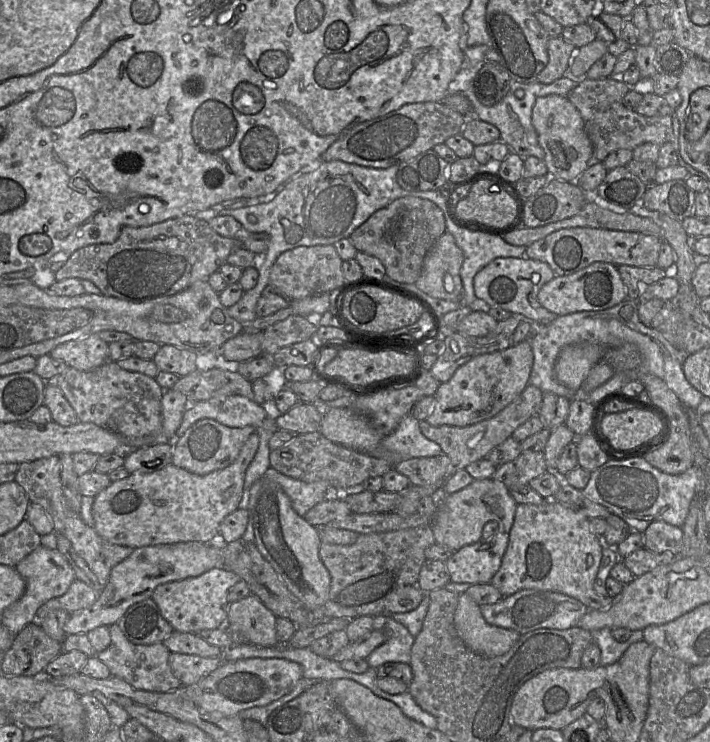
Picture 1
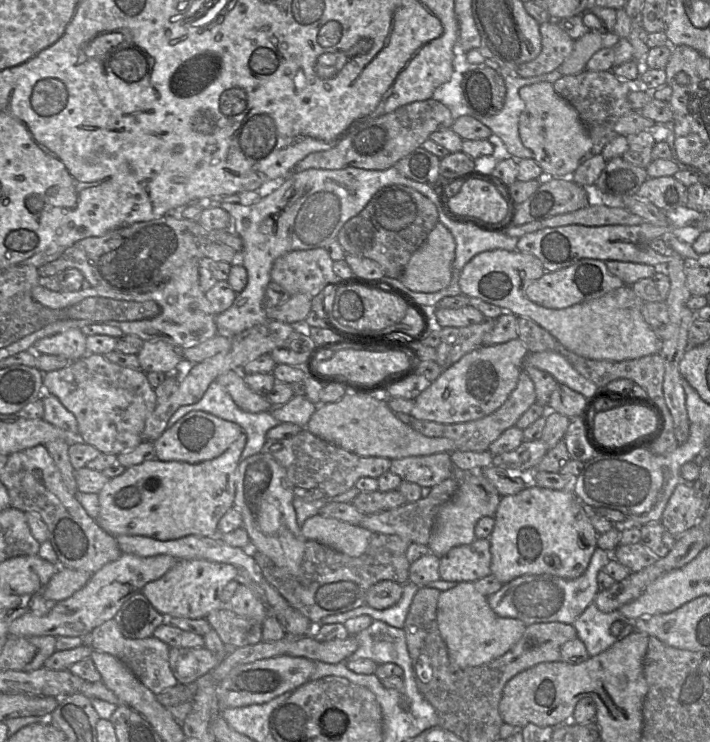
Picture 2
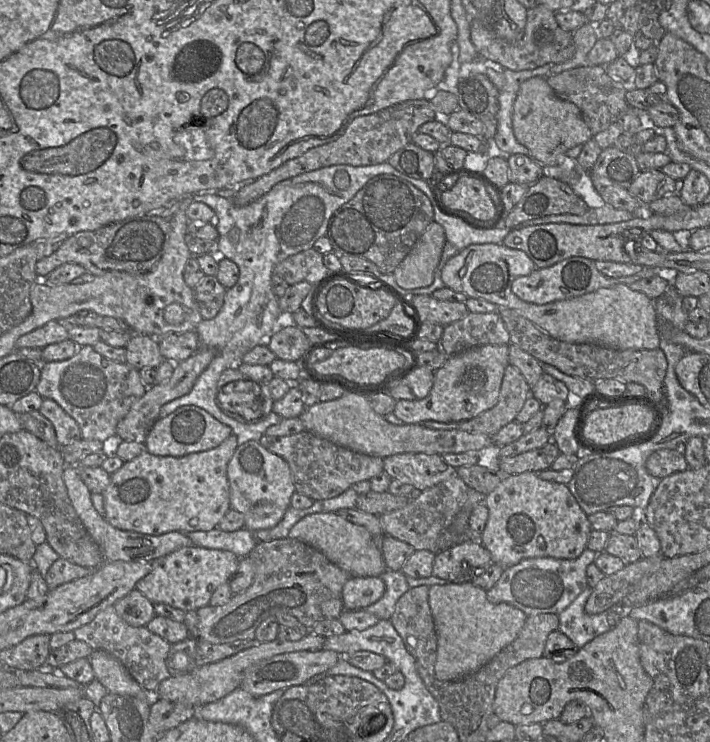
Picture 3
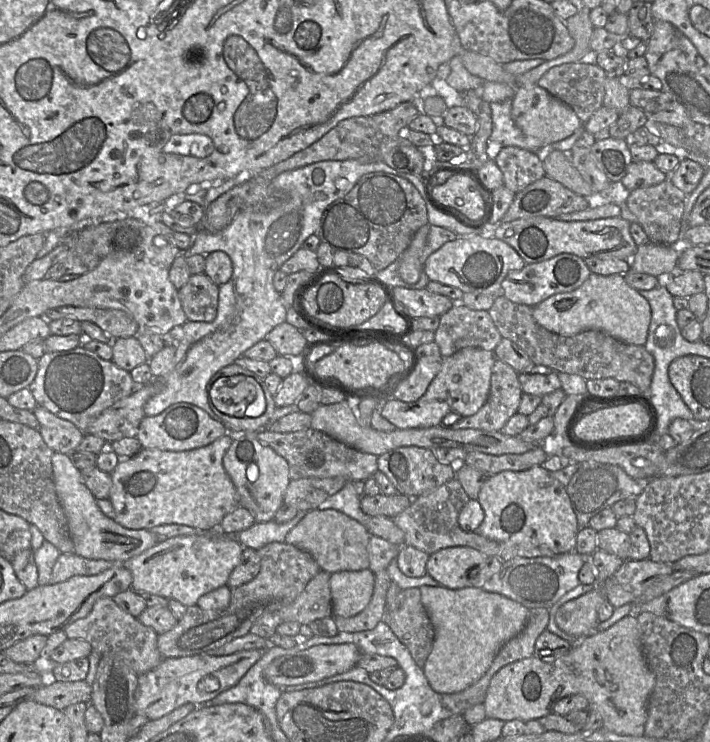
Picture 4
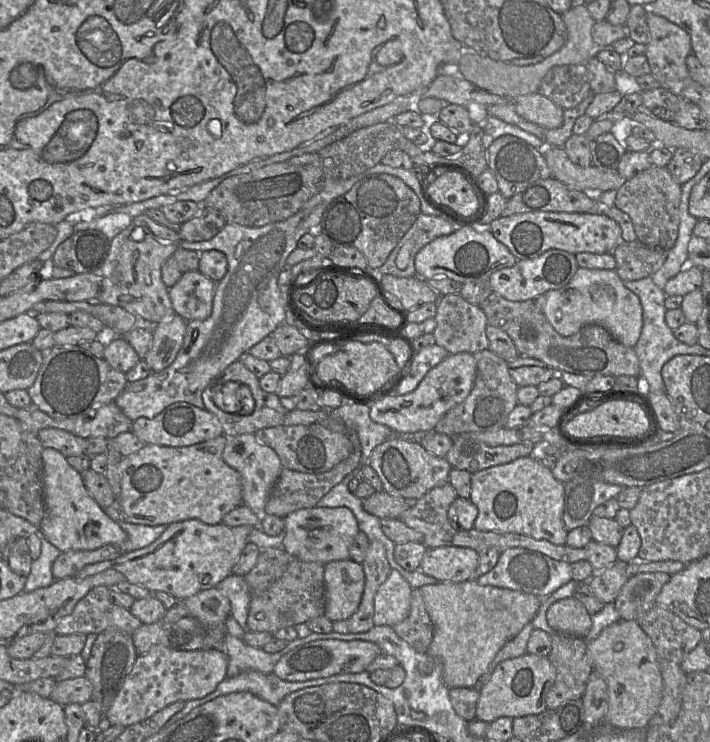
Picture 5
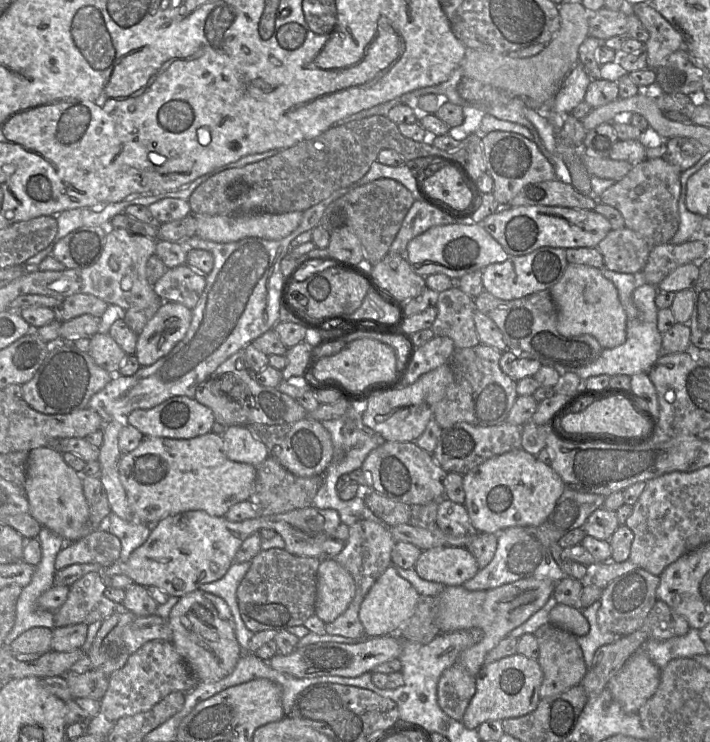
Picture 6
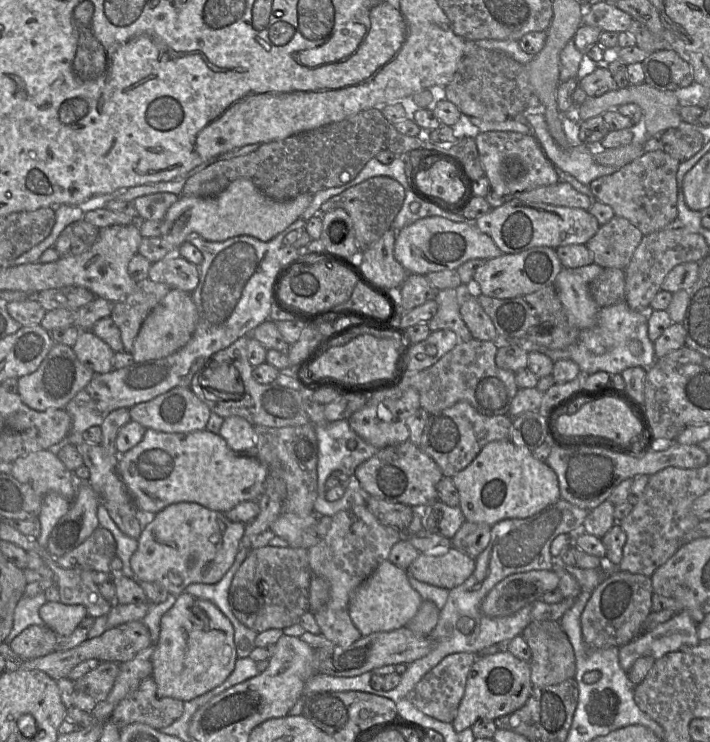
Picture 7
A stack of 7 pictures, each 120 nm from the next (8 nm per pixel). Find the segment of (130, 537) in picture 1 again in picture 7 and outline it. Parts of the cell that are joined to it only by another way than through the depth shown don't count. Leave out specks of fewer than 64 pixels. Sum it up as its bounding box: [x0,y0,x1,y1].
[117,429,268,517]

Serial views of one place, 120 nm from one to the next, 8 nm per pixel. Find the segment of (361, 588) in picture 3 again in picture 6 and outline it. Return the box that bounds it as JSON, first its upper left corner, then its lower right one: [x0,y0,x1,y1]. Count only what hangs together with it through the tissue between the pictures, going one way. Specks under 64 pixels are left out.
[315,557,356,624]

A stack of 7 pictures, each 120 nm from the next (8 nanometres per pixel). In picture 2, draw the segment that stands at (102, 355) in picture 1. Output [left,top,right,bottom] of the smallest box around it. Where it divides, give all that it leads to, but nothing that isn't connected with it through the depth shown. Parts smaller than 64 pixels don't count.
[33,328,88,361]

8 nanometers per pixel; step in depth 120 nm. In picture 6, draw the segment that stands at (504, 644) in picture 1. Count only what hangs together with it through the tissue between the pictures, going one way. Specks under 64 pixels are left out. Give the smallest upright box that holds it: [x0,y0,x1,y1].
[436,579,556,676]

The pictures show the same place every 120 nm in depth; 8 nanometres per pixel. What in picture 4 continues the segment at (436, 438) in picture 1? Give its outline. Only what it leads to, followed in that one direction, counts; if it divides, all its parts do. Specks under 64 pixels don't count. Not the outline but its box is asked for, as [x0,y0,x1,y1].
[443,359,523,431]

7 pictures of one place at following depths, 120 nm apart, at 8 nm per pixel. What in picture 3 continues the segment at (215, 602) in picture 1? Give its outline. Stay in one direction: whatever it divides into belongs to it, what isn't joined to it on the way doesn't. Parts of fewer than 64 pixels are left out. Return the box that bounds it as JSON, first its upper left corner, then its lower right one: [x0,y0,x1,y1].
[135,545,240,611]

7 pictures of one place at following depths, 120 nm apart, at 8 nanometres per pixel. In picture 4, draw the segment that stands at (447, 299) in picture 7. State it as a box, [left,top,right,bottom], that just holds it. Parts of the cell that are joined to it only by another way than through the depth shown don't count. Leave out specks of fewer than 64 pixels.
[434,303,502,358]

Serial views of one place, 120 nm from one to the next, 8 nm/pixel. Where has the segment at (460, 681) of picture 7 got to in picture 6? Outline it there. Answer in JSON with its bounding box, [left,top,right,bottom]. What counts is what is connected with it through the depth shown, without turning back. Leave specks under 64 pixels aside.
[437,663,475,721]

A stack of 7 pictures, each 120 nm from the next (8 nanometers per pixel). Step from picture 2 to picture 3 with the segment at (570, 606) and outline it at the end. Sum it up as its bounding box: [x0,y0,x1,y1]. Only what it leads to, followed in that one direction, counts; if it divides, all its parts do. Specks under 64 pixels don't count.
[486,549,598,616]

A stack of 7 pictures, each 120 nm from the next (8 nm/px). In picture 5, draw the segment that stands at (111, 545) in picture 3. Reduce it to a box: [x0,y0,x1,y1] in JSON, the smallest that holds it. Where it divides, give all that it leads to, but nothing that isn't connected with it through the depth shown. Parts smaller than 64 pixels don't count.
[39,448,126,552]

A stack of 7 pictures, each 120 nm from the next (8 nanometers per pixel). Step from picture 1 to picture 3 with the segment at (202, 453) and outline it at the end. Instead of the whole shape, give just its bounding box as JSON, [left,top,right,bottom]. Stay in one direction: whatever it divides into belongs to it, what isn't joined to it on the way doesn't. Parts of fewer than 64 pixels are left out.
[145,406,232,457]

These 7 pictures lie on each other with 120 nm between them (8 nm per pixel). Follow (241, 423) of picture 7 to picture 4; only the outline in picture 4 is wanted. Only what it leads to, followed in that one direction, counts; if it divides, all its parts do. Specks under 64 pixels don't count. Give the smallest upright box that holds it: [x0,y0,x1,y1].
[223,433,290,523]

